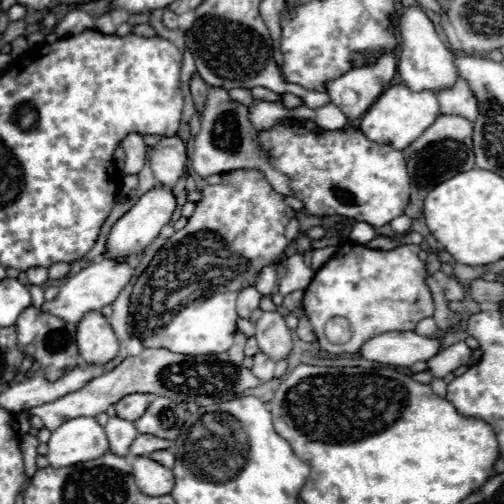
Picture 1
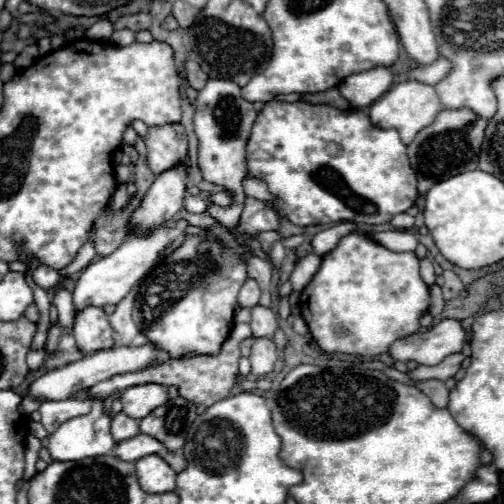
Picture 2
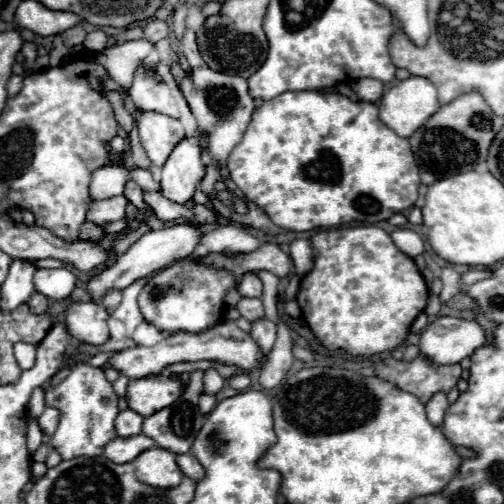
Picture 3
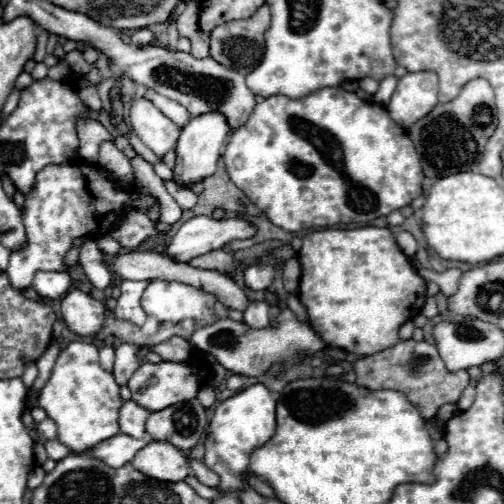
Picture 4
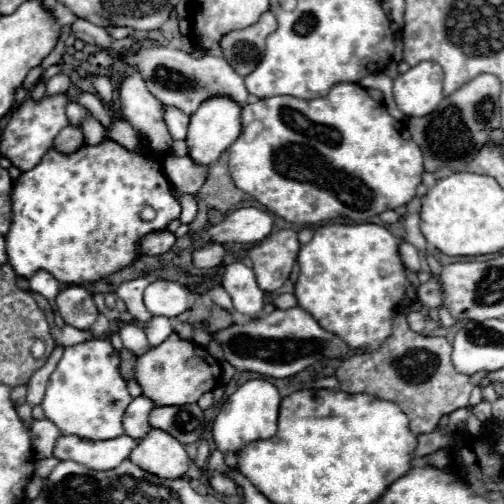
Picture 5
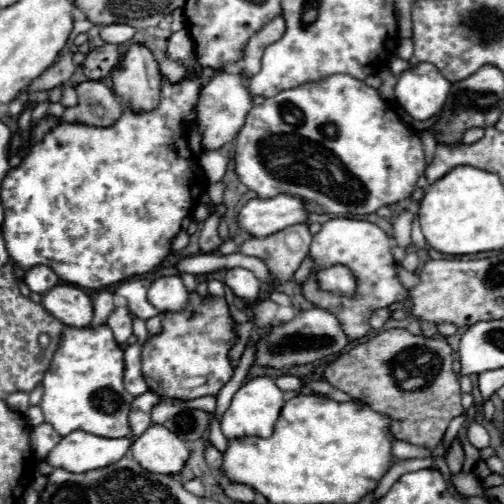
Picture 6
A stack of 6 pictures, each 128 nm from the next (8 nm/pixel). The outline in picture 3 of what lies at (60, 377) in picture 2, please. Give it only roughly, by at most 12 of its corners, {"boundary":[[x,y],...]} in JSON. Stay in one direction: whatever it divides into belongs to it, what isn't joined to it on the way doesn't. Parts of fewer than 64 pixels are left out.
{"boundary":[[222,320],[200,334],[176,332],[156,346],[114,354],[128,378],[160,374],[174,362],[218,360],[252,372],[262,350]]}

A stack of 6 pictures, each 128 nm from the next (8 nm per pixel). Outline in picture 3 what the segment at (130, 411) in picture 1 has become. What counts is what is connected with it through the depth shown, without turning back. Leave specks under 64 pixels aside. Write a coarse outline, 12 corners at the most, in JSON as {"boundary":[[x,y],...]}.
{"boundary":[[130,380],[126,400],[142,416],[174,404],[186,384]]}

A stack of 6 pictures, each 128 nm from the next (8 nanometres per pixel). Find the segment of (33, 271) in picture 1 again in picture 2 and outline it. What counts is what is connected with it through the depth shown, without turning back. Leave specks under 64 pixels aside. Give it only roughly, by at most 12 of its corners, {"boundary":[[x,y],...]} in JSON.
{"boundary":[[48,266],[36,268],[32,278],[44,290],[62,286],[64,276]]}

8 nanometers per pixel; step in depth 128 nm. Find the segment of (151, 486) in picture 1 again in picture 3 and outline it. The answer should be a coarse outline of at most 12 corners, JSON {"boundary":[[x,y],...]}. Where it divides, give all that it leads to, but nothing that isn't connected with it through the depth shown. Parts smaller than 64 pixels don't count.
{"boundary":[[158,446],[132,464],[138,480],[172,488],[184,476],[176,454]]}

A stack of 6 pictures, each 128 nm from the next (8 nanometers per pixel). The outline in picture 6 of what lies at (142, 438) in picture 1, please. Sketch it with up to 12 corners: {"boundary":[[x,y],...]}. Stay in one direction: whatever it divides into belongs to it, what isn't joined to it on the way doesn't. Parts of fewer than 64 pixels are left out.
{"boundary":[[72,432],[46,462],[88,472],[120,460],[130,438]]}

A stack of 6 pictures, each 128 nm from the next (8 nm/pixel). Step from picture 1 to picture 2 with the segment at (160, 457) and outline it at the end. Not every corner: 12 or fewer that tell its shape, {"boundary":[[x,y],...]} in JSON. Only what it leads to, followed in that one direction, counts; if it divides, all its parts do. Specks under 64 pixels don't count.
{"boundary":[[182,452],[164,456],[176,472],[186,470],[188,462]]}

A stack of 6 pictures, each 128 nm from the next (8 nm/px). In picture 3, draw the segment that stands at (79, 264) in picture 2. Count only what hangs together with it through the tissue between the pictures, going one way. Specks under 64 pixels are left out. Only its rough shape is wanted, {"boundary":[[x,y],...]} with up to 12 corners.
{"boundary":[[127,198],[92,202],[86,218],[98,226],[126,216]]}

